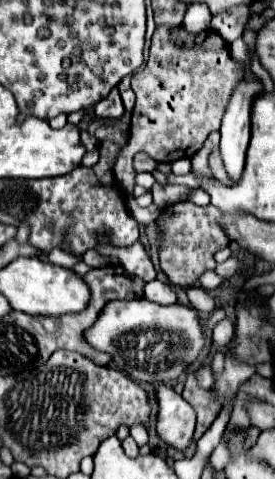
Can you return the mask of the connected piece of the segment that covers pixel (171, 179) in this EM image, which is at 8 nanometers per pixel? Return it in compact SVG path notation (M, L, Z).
M192 172L181 176L170 173L168 176L168 184L183 184L190 188L197 189L200 187L200 180L196 178Z

